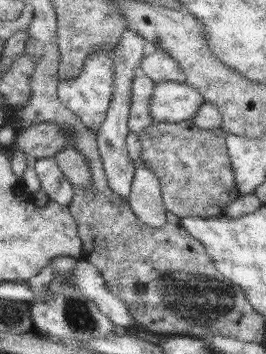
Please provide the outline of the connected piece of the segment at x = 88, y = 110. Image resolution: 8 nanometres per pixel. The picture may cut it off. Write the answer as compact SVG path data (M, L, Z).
M116 46L107 51L102 49L86 63L84 72L75 79L59 81L57 97L59 101L89 129L97 132L99 125L106 116L109 104L113 98L113 66Z

